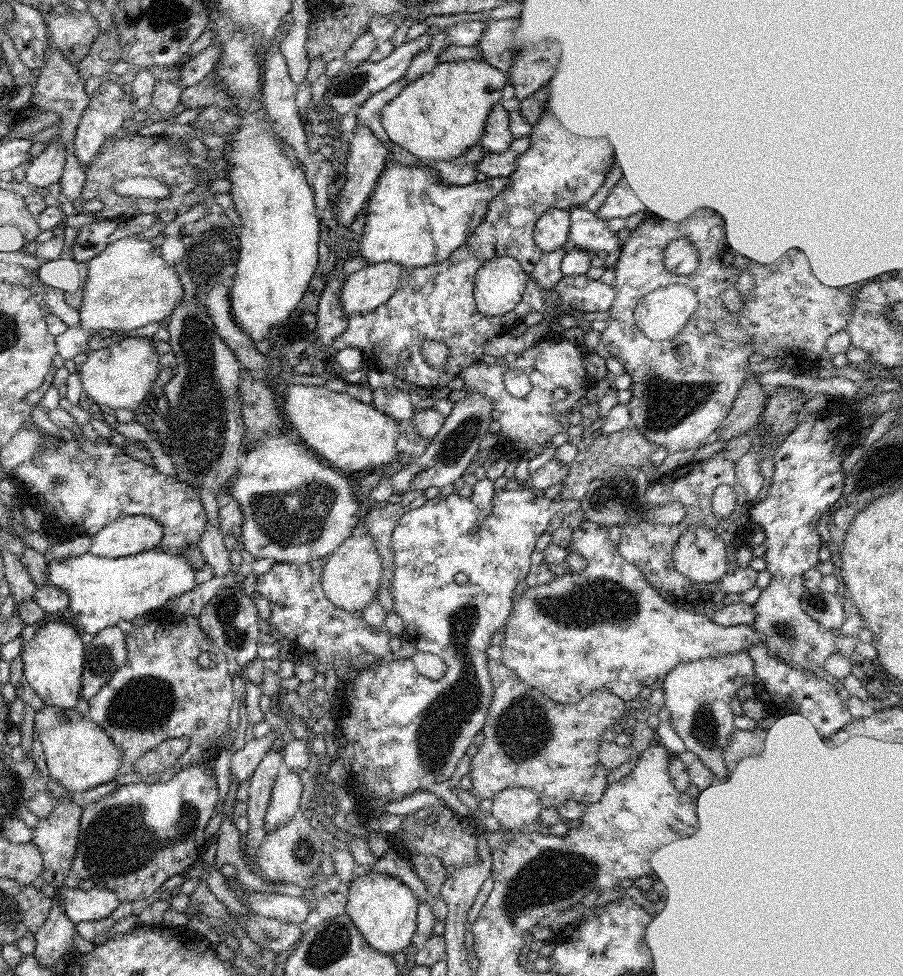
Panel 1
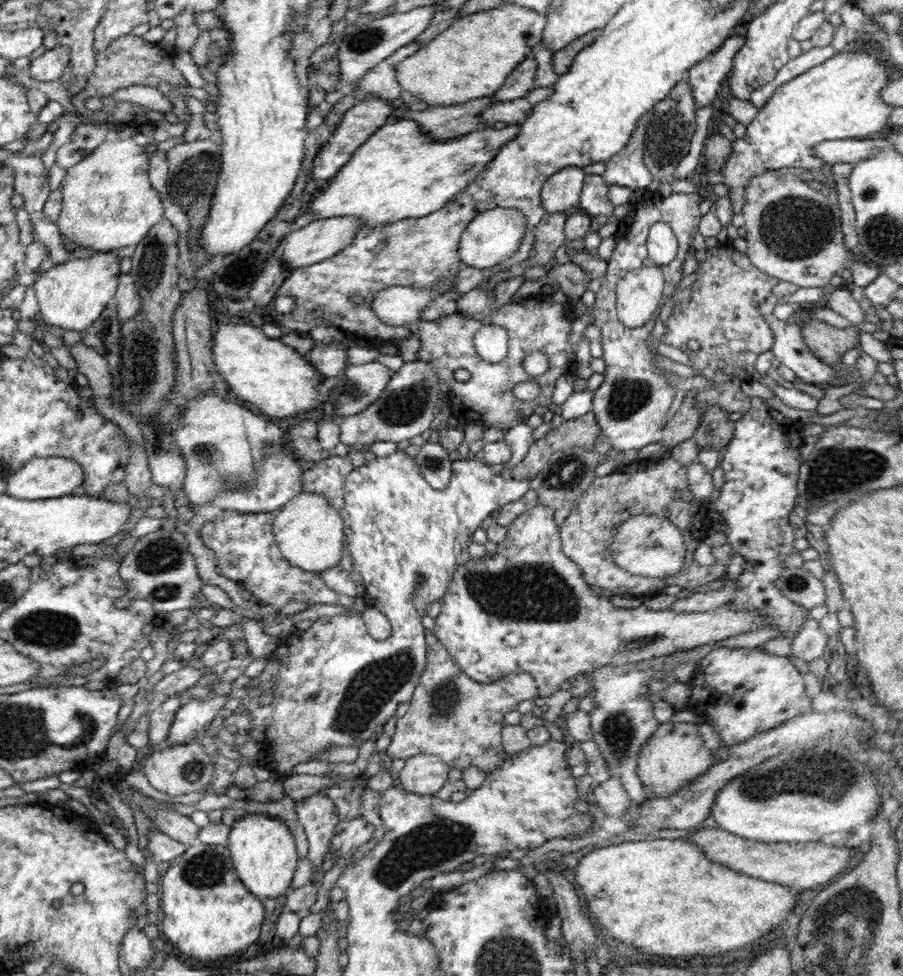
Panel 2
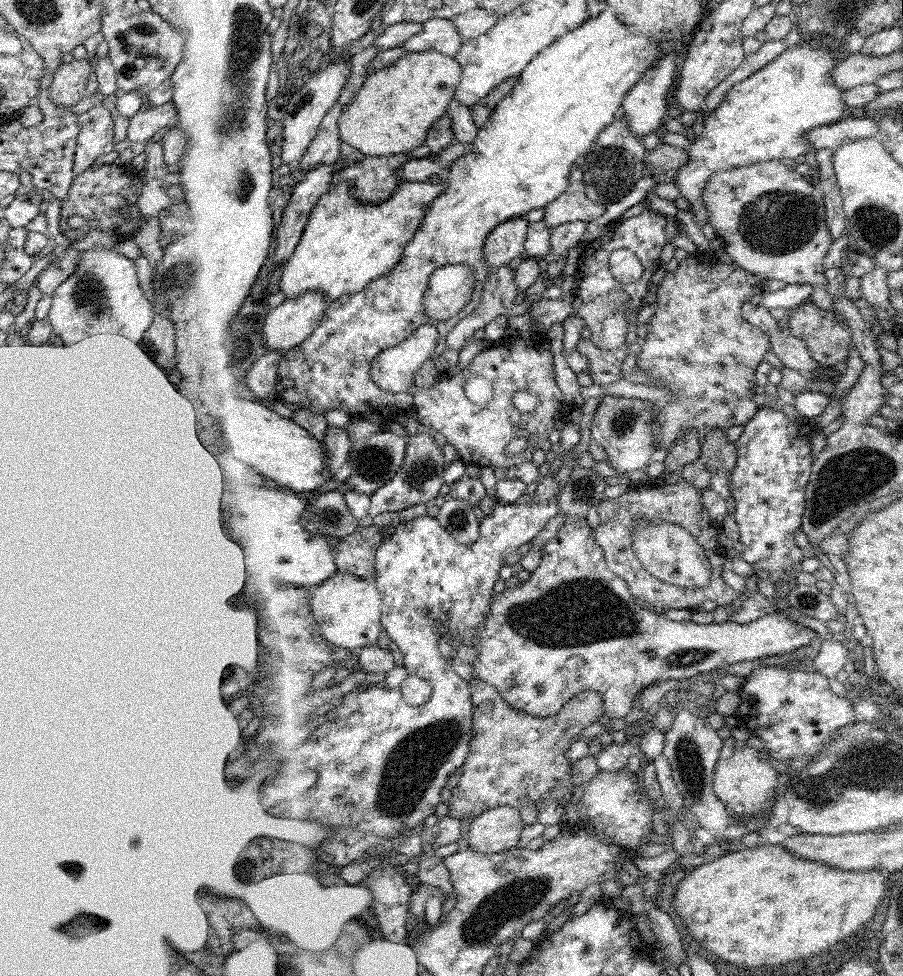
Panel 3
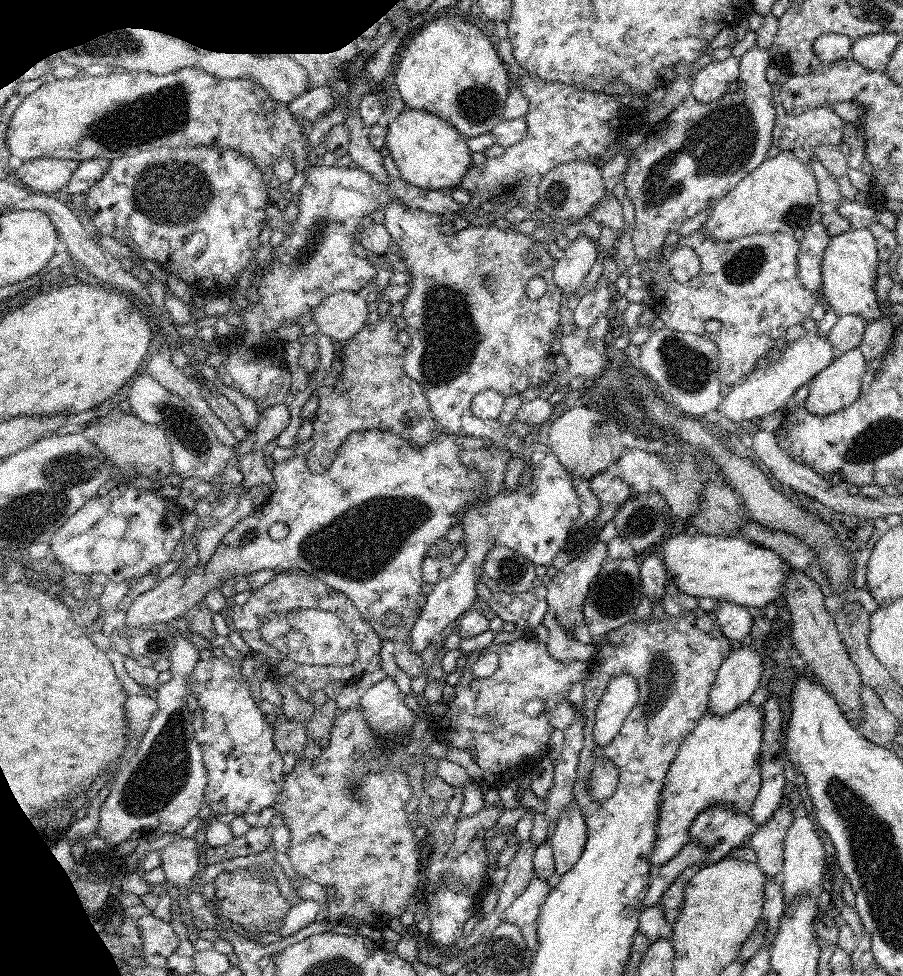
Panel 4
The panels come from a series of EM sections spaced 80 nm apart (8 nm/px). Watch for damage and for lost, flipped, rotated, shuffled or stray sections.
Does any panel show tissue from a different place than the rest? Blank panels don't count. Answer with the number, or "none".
none

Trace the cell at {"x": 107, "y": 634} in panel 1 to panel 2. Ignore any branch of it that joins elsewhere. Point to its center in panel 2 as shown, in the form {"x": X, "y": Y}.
{"x": 9, "y": 586}

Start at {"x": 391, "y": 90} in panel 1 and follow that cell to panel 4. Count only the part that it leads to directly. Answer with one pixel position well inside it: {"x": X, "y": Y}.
{"x": 766, "y": 843}

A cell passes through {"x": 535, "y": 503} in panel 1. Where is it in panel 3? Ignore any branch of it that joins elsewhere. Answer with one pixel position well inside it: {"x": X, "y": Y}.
{"x": 386, "y": 768}

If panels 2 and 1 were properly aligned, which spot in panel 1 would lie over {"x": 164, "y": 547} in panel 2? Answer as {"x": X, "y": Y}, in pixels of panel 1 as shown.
{"x": 232, "y": 594}

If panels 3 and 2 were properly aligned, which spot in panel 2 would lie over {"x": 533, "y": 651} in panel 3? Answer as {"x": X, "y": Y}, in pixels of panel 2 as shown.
{"x": 479, "y": 619}

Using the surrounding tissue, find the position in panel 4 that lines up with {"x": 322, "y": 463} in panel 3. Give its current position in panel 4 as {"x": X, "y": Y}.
{"x": 658, "y": 574}

